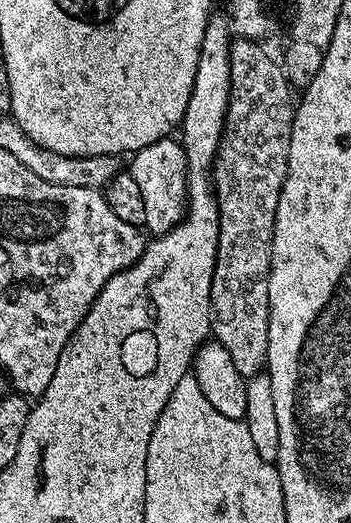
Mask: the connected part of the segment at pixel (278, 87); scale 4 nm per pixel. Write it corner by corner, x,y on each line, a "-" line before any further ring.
233,39
230,50
230,98
224,119
224,132
216,151
210,175
216,193
220,225
218,250
212,279
212,331
215,343
226,346
238,374
246,378
265,371
268,363
268,279
274,238
274,218
286,166
290,154
290,130
294,111
293,89
279,63
272,61
263,43
255,40

